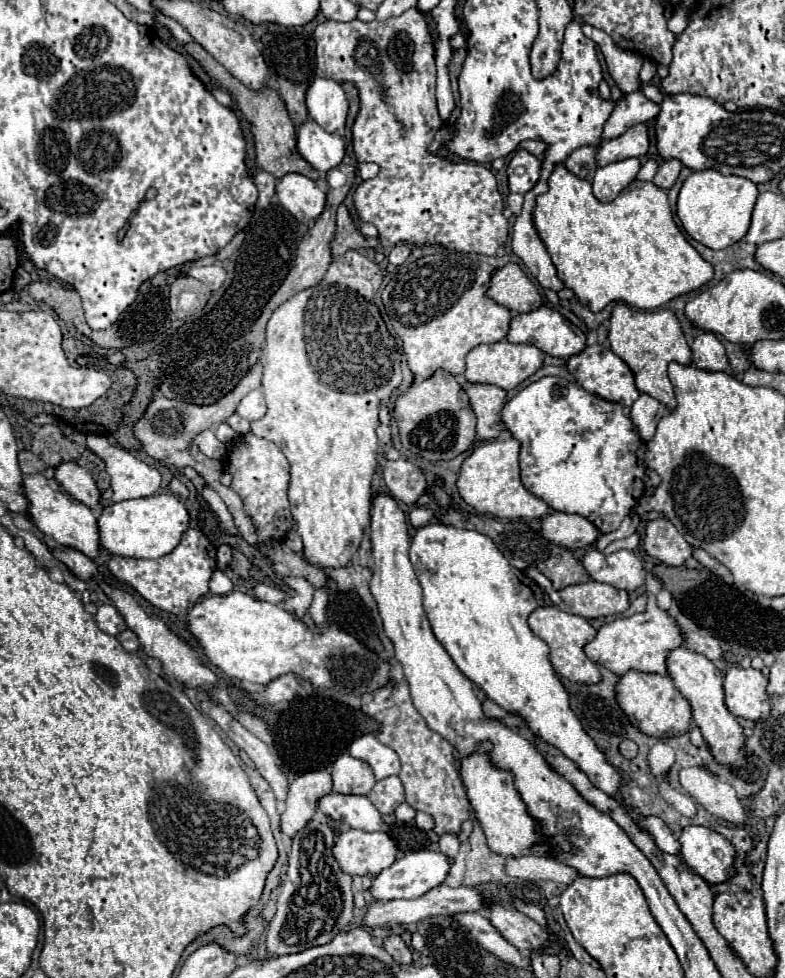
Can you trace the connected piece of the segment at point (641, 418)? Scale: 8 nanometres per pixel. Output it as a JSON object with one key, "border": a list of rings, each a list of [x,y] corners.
{"border":[[[641,394],[633,406],[631,406],[631,422],[637,426],[639,430],[639,436],[643,442],[649,442],[655,434],[655,428],[657,428],[657,422],[667,414],[667,408],[651,398],[649,394]]]}

